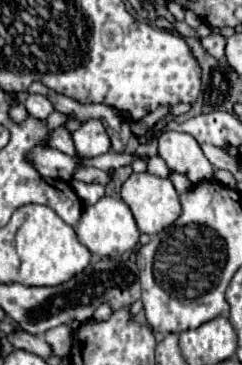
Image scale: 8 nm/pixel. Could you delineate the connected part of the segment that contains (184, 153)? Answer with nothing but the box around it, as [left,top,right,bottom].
[158,133,214,183]

